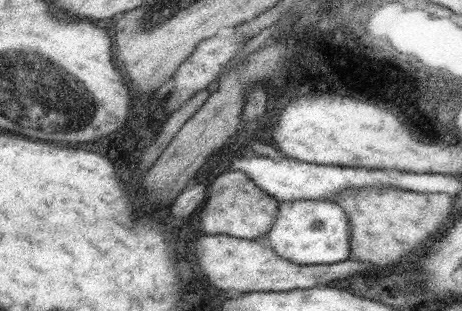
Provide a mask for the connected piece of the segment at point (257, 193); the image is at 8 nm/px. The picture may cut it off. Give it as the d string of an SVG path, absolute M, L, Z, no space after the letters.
M235 170L216 176L207 188L199 214L200 228L208 235L225 234L234 238L259 240L270 230L278 210L278 201L252 183L246 173Z

